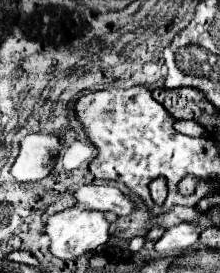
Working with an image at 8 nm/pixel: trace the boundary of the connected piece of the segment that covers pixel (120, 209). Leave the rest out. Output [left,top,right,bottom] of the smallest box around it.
[73,186,135,216]

